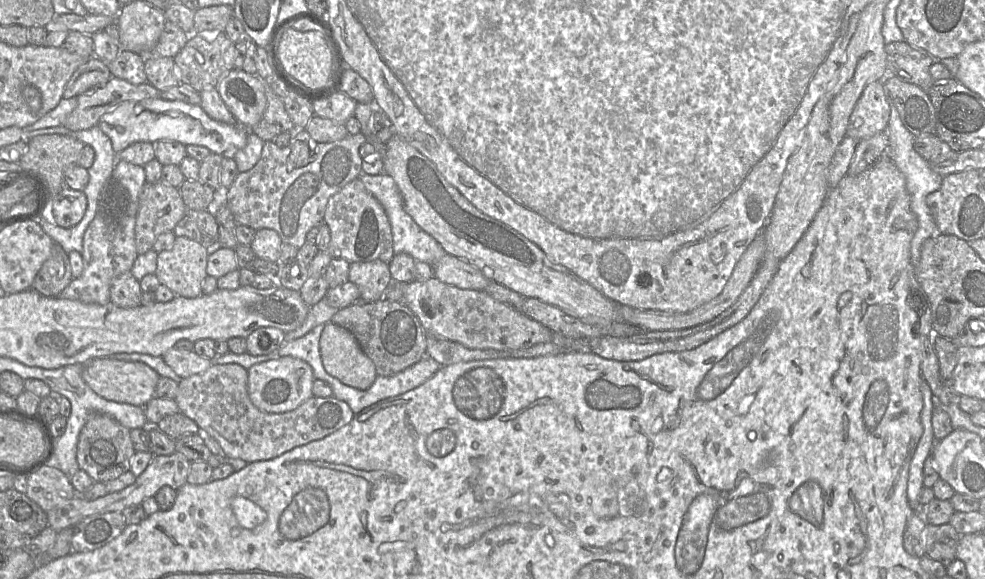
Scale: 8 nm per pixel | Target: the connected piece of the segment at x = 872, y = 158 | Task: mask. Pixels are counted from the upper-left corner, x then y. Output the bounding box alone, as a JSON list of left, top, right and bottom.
[847,131,889,175]

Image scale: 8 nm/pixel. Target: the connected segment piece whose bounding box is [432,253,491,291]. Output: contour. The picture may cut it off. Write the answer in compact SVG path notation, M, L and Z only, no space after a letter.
M447 253L432 268L438 280L462 289L484 291L491 281L477 267Z

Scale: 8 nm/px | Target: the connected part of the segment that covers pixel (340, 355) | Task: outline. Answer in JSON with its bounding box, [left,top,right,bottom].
[319,321,378,390]

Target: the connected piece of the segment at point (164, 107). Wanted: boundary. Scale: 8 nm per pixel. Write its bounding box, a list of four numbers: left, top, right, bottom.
[98,98,249,155]

